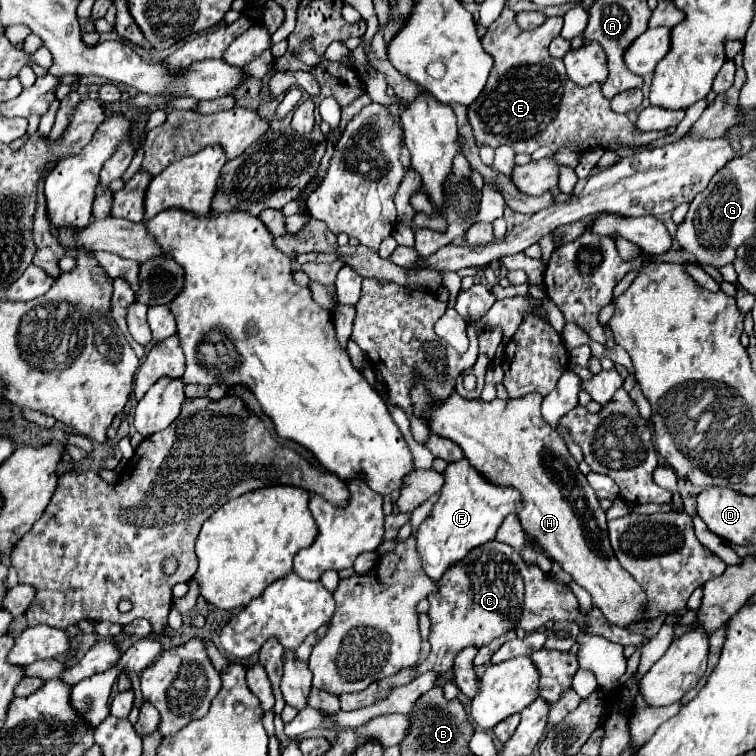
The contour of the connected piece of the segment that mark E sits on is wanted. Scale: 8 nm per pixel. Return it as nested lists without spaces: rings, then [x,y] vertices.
[[[504,8],[502,14],[488,26],[482,38],[482,46],[494,58],[494,68],[490,72],[484,92],[468,108],[468,118],[474,128],[476,144],[478,146],[490,144],[492,148],[508,144],[518,154],[532,154],[540,146],[548,146],[552,152],[556,152],[562,146],[572,146],[582,150],[600,146],[608,150],[620,150],[620,148],[634,148],[640,144],[648,144],[656,138],[665,137],[667,134],[664,130],[641,132],[628,120],[628,116],[612,112],[610,100],[604,98],[604,94],[600,94],[600,84],[594,82],[586,88],[578,88],[566,78],[564,62],[548,54],[548,44],[560,34],[560,30],[562,30],[562,16],[550,16],[540,28],[534,28],[532,32],[524,32],[516,26],[514,12],[510,8]]]

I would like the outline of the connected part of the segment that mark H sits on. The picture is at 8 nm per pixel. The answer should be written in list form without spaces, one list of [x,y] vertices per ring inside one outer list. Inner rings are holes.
[[[418,384],[412,390],[412,404],[414,414],[426,416],[434,434],[456,442],[470,464],[490,482],[520,490],[524,508],[518,518],[526,534],[544,548],[548,558],[560,562],[576,584],[590,592],[594,606],[602,610],[610,624],[624,628],[640,620],[644,592],[618,564],[606,534],[606,512],[600,508],[594,490],[588,486],[586,476],[580,472],[558,430],[542,418],[540,394],[532,392],[516,400],[496,398],[484,402],[480,398],[466,400],[452,392],[442,404],[432,404],[426,388]]]

